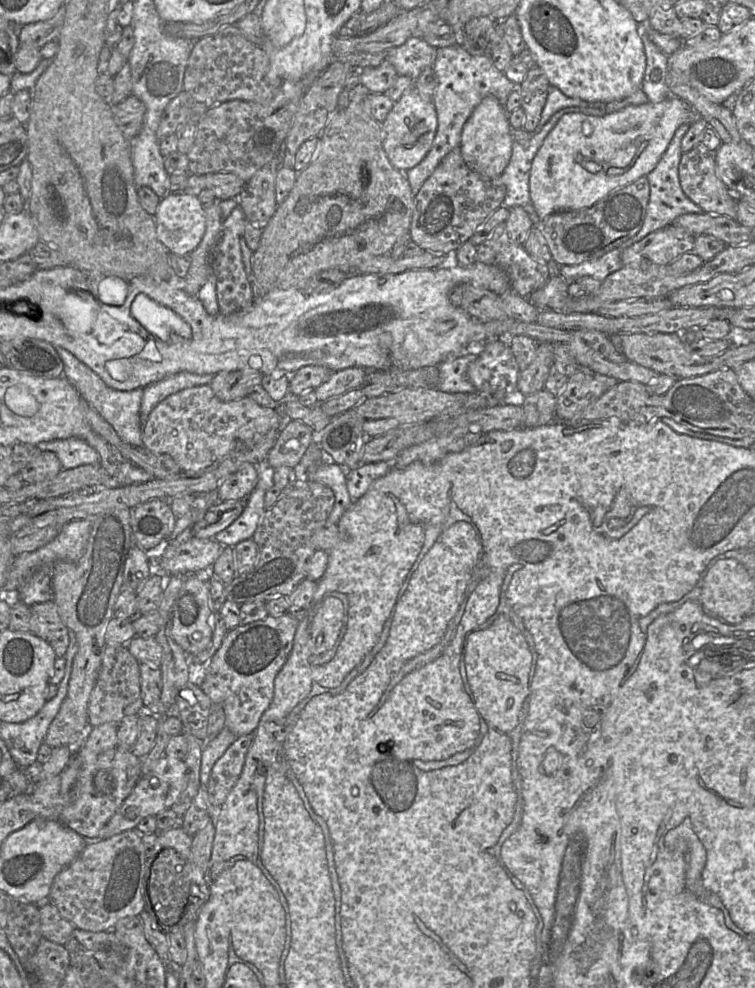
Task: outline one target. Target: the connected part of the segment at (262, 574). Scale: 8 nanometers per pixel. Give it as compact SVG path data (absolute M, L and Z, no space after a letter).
M298 479L292 486L282 490L277 502L270 510L266 510L263 518L261 519L261 521L259 522L256 528L256 531L254 532L252 540L257 544L258 547L258 560L255 566L249 572L242 575L237 575L232 580L231 583L225 585L226 600L234 602L239 606L241 606L253 602L267 602L275 597L289 596L296 589L296 587L307 577L308 563L310 558L315 552L315 548L312 544L312 536L318 528L320 528L322 525L324 525L325 522L327 522L327 519L333 510L334 504L335 504L335 496L333 491L329 487L321 483L310 481L308 479Z

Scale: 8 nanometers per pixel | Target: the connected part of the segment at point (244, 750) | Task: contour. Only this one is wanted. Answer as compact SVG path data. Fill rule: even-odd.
M253 734L238 737L213 765L206 786L210 803L219 809L241 776Z

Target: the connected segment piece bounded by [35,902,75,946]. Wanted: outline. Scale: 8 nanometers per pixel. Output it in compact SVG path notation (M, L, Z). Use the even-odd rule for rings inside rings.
M35 903L39 905L40 927L42 937L59 945L66 945L75 926L63 918L51 903Z

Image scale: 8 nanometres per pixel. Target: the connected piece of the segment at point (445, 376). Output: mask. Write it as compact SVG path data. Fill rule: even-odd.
M474 354L459 355L439 364L439 378L435 388L451 394L478 392L467 376L468 367L475 358Z

